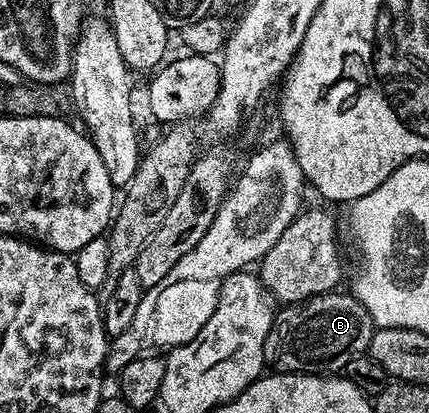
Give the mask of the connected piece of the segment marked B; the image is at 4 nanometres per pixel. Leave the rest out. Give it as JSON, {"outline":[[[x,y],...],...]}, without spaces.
{"outline":[[[340,291],[323,292],[300,304],[281,307],[273,315],[270,334],[266,334],[264,343],[264,363],[272,372],[336,374],[350,358],[367,353],[374,331],[370,314],[366,314],[355,296]]]}

